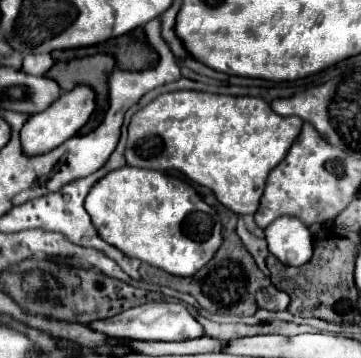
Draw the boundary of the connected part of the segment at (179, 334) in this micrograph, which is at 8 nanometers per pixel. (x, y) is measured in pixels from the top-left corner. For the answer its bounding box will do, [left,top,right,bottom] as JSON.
[89,303,205,341]

